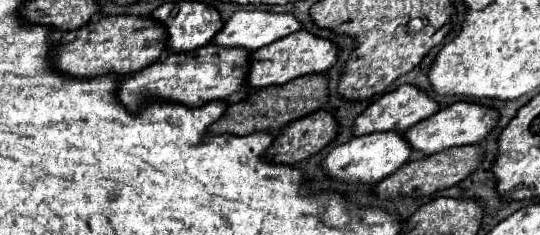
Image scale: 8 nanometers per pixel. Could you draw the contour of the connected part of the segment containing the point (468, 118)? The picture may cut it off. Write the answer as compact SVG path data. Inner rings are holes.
M457 101L449 107L443 107L439 113L431 115L429 119L413 125L411 129L405 131L405 137L409 139L411 147L417 151L423 151L427 155L439 153L449 147L457 145L471 145L471 143L481 143L491 129L499 123L499 111L493 107L485 107L479 103L469 103L469 101Z

